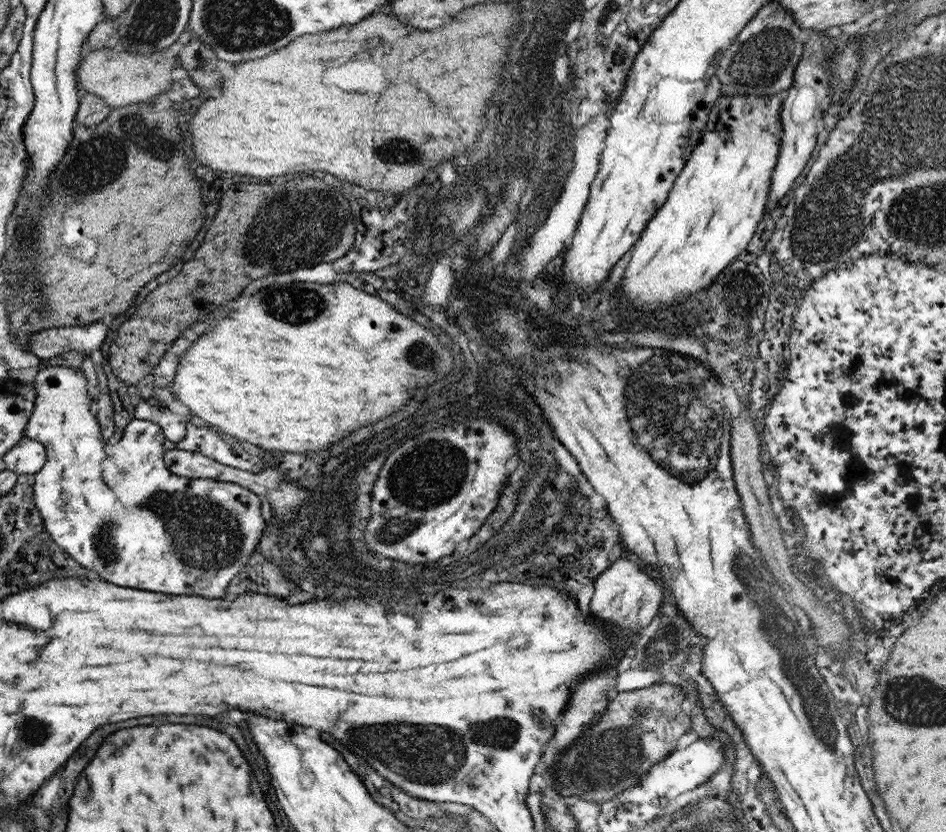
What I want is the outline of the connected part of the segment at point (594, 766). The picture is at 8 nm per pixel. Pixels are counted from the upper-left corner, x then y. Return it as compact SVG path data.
M669 684L613 694L607 710L600 715L600 720L595 722L593 727L587 728L588 732L584 732L580 744L564 752L560 766L552 771L559 774L557 779L559 784L556 787L559 787L568 798L577 797L590 802L598 801L600 804L632 788L642 775L656 767L662 760L666 760L667 756L672 754L672 749L676 747L680 737L690 731L692 720L688 715L688 707L683 707L684 694L686 694L684 688Z

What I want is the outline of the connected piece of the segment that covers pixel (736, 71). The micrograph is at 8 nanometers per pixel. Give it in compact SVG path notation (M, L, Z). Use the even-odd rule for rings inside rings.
M776 1L767 3L744 27L718 63L717 75L723 94L773 95L791 87L807 35L788 9Z

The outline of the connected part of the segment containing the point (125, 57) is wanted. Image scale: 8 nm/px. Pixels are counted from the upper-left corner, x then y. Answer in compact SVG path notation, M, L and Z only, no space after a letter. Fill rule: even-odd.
M121 47L87 50L79 64L79 92L99 96L109 107L125 107L148 102L156 94L165 93L174 82L177 56L168 56L169 48L142 54Z

